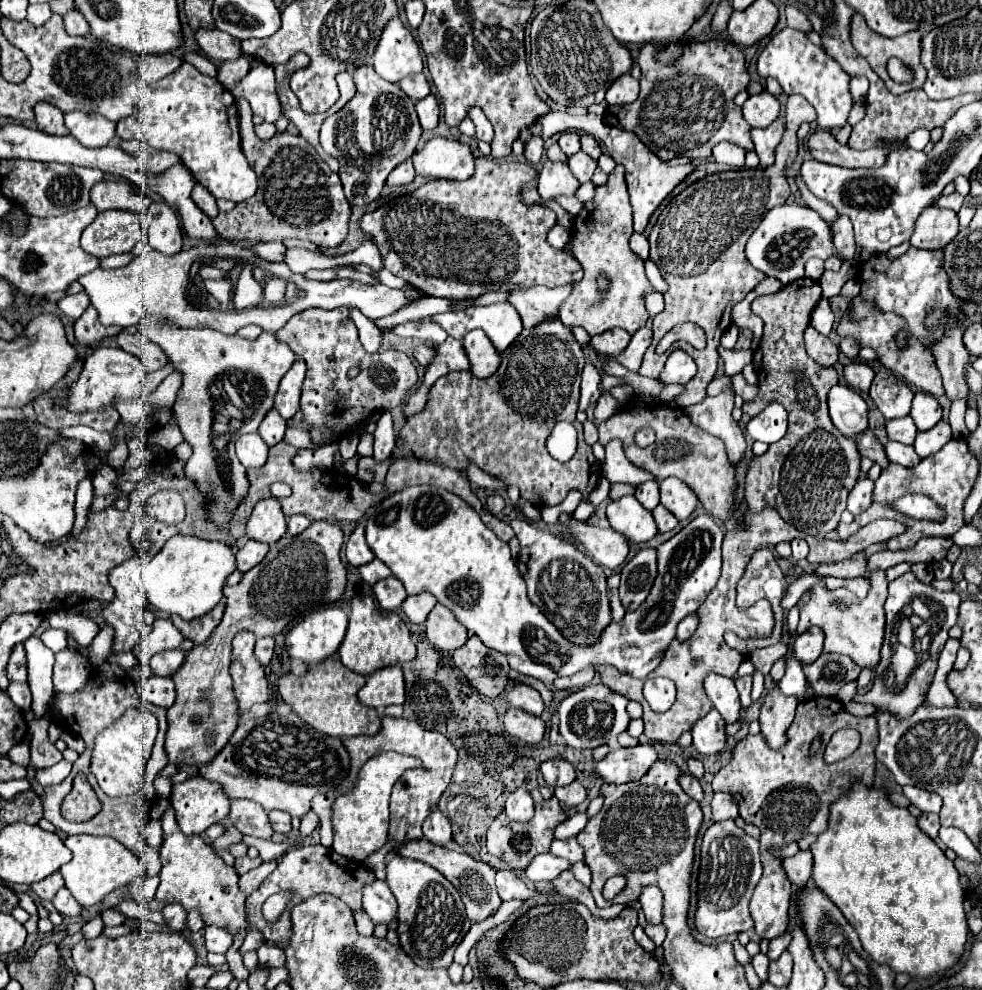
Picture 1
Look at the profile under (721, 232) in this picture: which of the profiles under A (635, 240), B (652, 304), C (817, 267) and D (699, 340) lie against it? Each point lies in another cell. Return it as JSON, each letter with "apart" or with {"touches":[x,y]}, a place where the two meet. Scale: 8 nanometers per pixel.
{"A":{"touches":[649,247]},"B":{"touches":[663,307]},"C":"apart","D":{"touches":[690,344]}}

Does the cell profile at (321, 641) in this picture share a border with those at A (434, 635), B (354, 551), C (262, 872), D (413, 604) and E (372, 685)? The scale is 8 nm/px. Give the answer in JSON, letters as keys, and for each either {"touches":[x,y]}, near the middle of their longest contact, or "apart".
{"A":"apart","B":"apart","C":"apart","D":"apart","E":"apart"}

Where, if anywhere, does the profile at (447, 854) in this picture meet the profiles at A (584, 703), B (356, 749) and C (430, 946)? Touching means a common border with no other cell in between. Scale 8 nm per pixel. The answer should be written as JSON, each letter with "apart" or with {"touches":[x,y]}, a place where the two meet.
{"A":"apart","B":{"touches":[408,841]},"C":{"touches":[443,876]}}

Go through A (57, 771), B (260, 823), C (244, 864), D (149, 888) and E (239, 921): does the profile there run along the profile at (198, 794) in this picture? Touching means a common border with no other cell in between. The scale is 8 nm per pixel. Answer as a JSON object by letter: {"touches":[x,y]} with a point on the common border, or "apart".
{"A":"apart","B":{"touches":[228,811]},"C":"apart","D":"apart","E":{"touches":[177,822]}}

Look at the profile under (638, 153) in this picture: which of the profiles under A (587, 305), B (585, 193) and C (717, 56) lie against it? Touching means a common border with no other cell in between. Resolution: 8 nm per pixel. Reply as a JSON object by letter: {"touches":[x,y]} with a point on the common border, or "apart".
{"A":{"touches":[628,193]},"B":"apart","C":{"touches":[636,135]}}

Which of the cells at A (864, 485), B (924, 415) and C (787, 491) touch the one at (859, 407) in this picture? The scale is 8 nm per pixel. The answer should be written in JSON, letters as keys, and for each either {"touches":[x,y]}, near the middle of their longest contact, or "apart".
{"A":"apart","B":"apart","C":{"touches":[831,419]}}

